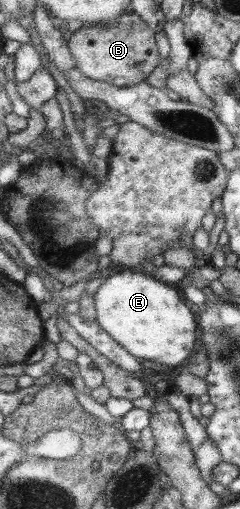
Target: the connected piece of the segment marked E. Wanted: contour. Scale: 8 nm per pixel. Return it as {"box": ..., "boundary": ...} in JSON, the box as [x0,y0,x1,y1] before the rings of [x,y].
{"box":[95,270,197,367],"boundary":[[[121,270],[107,277],[101,286],[95,289],[95,320],[103,331],[107,332],[113,341],[119,343],[127,353],[150,365],[154,362],[175,367],[181,365],[193,353],[197,322],[195,315],[189,310],[188,302],[184,300],[181,291],[177,291],[163,282],[153,280],[149,275],[139,270]]]}

